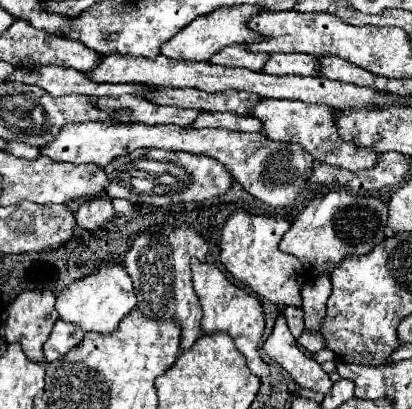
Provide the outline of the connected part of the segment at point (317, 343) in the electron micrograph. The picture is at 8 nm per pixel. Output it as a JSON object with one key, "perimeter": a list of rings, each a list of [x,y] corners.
{"perimeter":[[[303,329],[303,333],[297,337],[297,343],[299,343],[303,349],[307,349],[309,353],[317,353],[319,349],[325,347],[325,345],[321,343],[321,335],[319,335],[319,333],[311,333],[311,331],[307,331],[307,329]]]}

